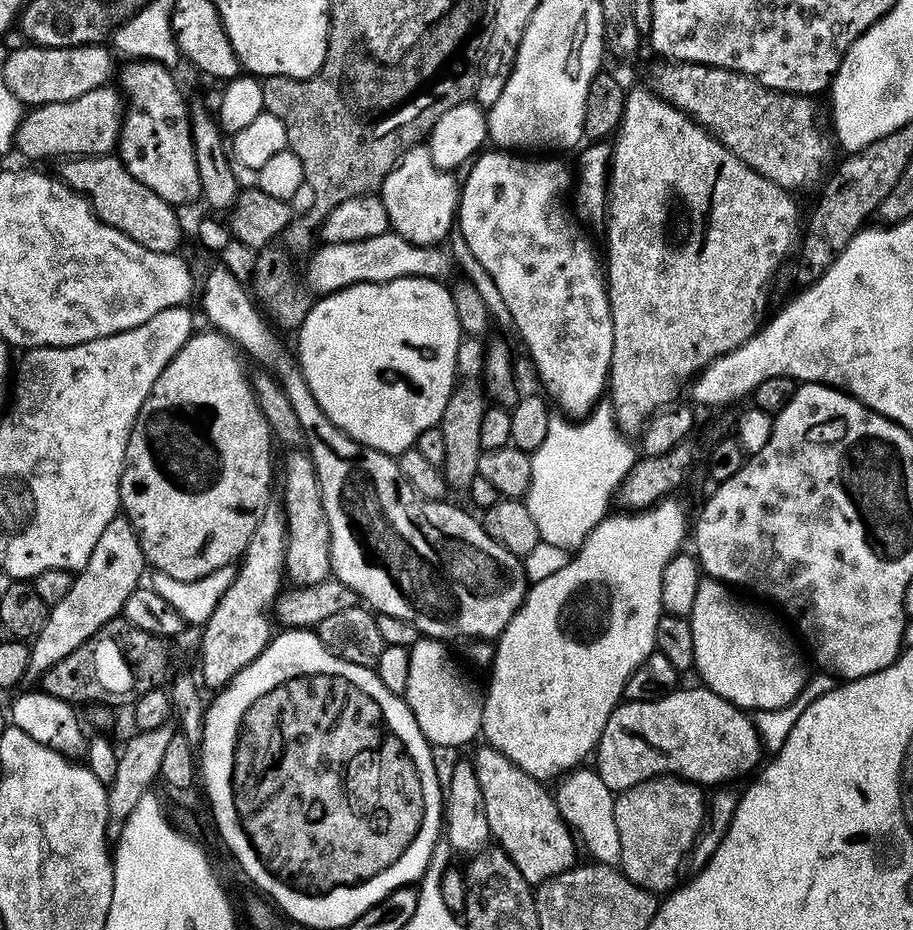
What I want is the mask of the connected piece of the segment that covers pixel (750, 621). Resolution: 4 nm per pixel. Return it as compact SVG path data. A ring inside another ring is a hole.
M701 579L690 623L694 634L694 665L703 687L745 710L781 708L796 699L806 683L804 660L792 640L767 616L732 597L729 585Z

